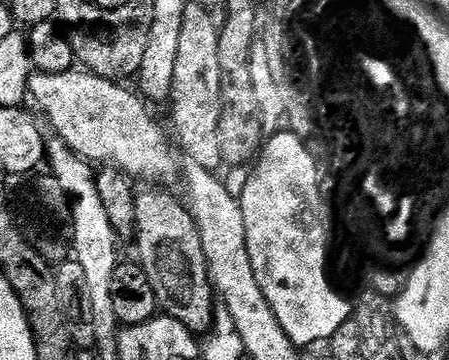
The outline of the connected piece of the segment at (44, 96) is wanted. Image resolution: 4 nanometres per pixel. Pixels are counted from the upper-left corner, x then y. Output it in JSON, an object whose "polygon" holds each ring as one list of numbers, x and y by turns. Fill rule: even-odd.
{"polygon":[[72,70,65,74,41,72,32,75,29,96,32,96,36,106,47,114,55,130,54,135,64,140,74,150,76,156,81,156,88,162,99,160,100,165,115,165,136,181,143,180,139,182,163,182,159,180,171,180,175,175,176,179,180,175,181,164,179,168,174,154,171,153,170,142,163,137,158,122,151,117,152,109,140,95,134,91,131,93,129,89,123,87,127,86,114,80,106,80,104,76,96,76,90,70]]}

